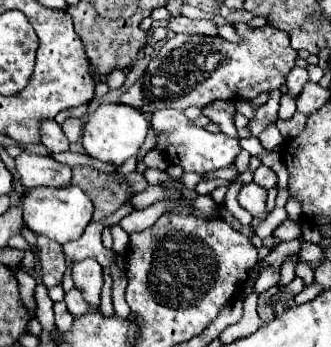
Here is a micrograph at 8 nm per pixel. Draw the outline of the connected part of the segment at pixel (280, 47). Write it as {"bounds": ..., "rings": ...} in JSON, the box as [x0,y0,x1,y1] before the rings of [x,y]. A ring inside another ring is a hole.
{"bounds":[120,22,296,114],"rings":[[[244,22],[234,24],[240,42],[228,42],[220,36],[188,36],[188,34],[172,34],[168,36],[166,44],[158,50],[158,54],[152,58],[148,64],[148,70],[144,76],[140,76],[122,96],[120,102],[128,104],[144,114],[152,114],[160,108],[176,108],[184,110],[188,106],[204,108],[206,104],[214,100],[228,100],[228,102],[238,102],[238,100],[252,100],[260,92],[266,90],[276,90],[286,82],[286,76],[290,70],[296,66],[296,50],[290,48],[290,38],[286,32],[282,32],[272,25],[260,28],[252,28]]]}

